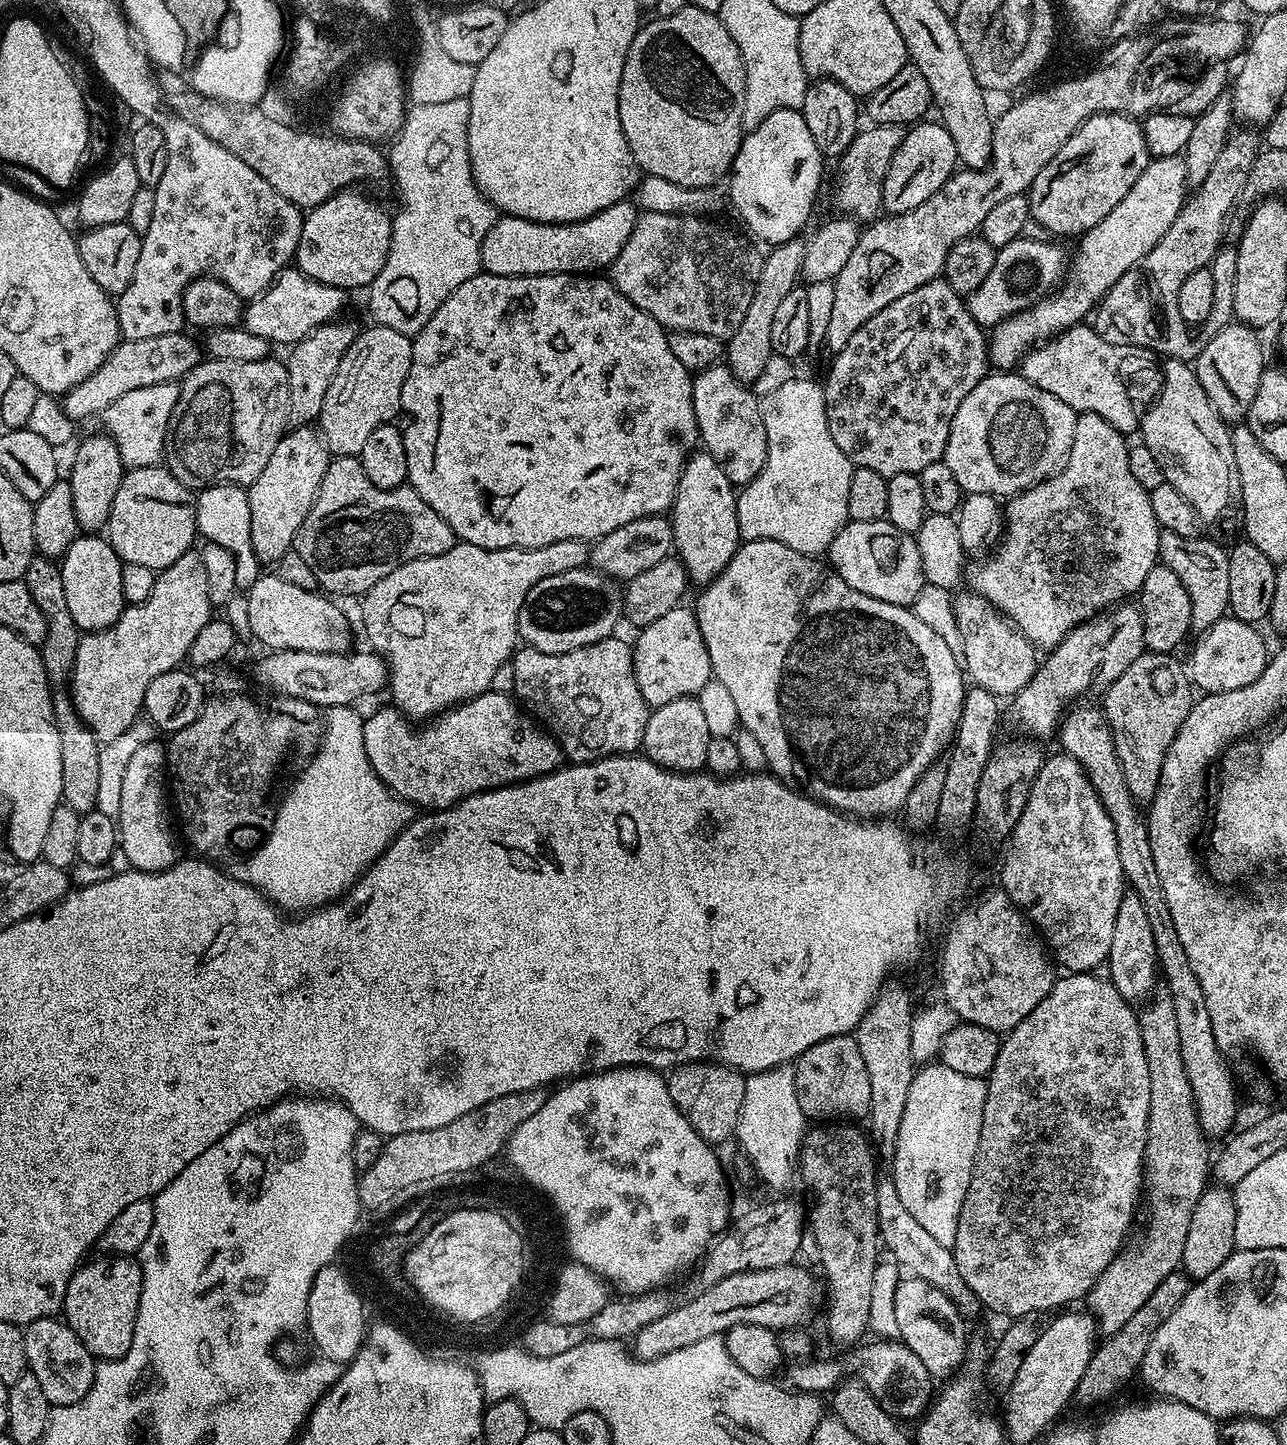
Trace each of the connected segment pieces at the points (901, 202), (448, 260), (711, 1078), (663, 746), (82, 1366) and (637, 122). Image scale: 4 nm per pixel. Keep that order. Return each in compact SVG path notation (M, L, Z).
M939 122L926 123L913 123L905 131L898 150L894 150L894 158L890 158L890 168L886 170L886 180L882 182L882 208L885 213L895 214L914 210L914 206L922 206L922 202L926 202L926 198L930 198L930 194L938 191L953 172L957 171L958 161L954 150L954 138L950 138L950 130L946 130Z
M462 97L430 105L412 104L407 109L399 135L390 144L390 176L396 179L396 188L400 191L400 213L392 216L392 237L386 266L382 266L366 295L376 324L410 337L415 337L422 326L430 322L438 306L442 306L442 302L446 302L446 298L450 298L462 282L474 278L481 271L480 243L498 218L497 209L480 193L480 187L472 177L468 149L469 118L470 106Z
M701 1062L682 1064L667 1073L670 1098L682 1110L682 1114L694 1126L702 1139L713 1146L720 1146L723 1140L732 1140L736 1134L738 1118L742 1114L742 1098L746 1098L746 1079L735 1068L724 1064Z
M697 697L675 699L649 713L642 750L649 760L665 771L694 774L704 768L711 736Z
M47 1316L27 1324L23 1333L27 1371L32 1372L34 1378L38 1378L42 1394L46 1394L49 1405L61 1408L86 1398L96 1377L97 1361L92 1352L82 1346L72 1327L63 1319Z
M683 6L670 17L653 19L649 24L647 21L637 32L626 54L626 62L622 66L622 82L618 90L618 118L622 122L622 134L626 134L626 142L634 154L634 162L641 173L654 178L666 178L666 182L674 182L683 188L712 188L715 180L723 181L731 173L732 163L746 135L742 126L742 110L746 102L746 70L742 62L742 54L734 38L730 38L730 30L726 30L726 26L715 12Z

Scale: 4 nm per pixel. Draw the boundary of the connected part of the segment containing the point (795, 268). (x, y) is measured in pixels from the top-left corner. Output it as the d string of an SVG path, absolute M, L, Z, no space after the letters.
M797 238L787 240L775 245L772 253L764 256L762 274L758 274L758 282L754 286L754 298L750 298L750 307L746 315L742 317L742 323L726 344L726 364L732 369L733 375L747 386L754 385L756 379L768 368L768 363L774 360L774 353L771 344L774 317L777 315L778 306L782 298L798 286L803 270L803 254L805 241Z

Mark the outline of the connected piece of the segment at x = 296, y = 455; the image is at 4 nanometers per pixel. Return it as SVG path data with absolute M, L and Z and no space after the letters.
M296 426L284 433L278 446L274 446L274 454L270 454L270 462L266 462L262 474L247 485L252 550L263 565L275 565L291 551L297 531L310 506L314 506L314 498L320 495L329 459L328 447L320 439L319 431L312 426Z

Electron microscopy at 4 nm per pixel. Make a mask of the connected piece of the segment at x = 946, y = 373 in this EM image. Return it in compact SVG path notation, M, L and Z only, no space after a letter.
M944 278L894 298L886 310L878 310L831 359L832 369L828 380L823 381L830 434L838 450L856 468L874 470L884 477L917 475L931 463L943 461L954 414L966 394L990 372L985 329L970 314L965 297L955 293Z

